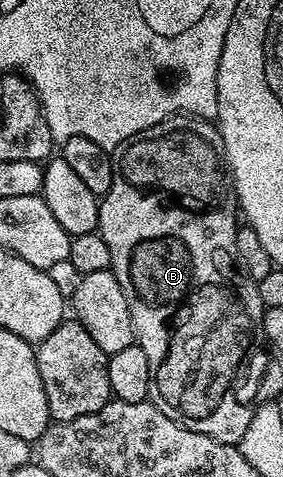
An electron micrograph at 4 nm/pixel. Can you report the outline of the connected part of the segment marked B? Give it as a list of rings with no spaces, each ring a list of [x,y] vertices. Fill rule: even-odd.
[[[180,114],[163,120],[159,124],[149,126],[145,130],[135,133],[126,144],[118,149],[117,159],[114,161],[115,177],[113,178],[113,186],[106,192],[99,201],[99,226],[98,234],[101,238],[105,238],[105,246],[109,246],[109,258],[111,259],[110,272],[115,275],[117,282],[121,282],[121,290],[127,299],[129,306],[129,314],[131,315],[131,324],[135,328],[135,340],[141,346],[141,350],[145,350],[145,358],[149,358],[149,374],[151,375],[151,395],[150,403],[157,406],[157,410],[161,410],[161,414],[165,414],[165,418],[173,418],[173,422],[177,422],[181,426],[185,426],[189,430],[193,430],[197,434],[205,434],[209,438],[213,438],[222,444],[238,445],[241,438],[245,438],[245,430],[249,430],[249,422],[251,421],[252,409],[246,408],[245,405],[239,404],[239,396],[235,393],[235,375],[243,372],[247,368],[247,363],[255,356],[255,351],[259,348],[259,340],[263,336],[263,314],[264,307],[259,297],[259,286],[256,281],[248,278],[241,271],[240,265],[237,263],[237,230],[241,227],[240,221],[237,219],[237,201],[235,199],[235,182],[231,178],[231,170],[227,167],[227,154],[223,151],[223,139],[219,133],[218,127],[212,121],[204,120],[194,114]]]

